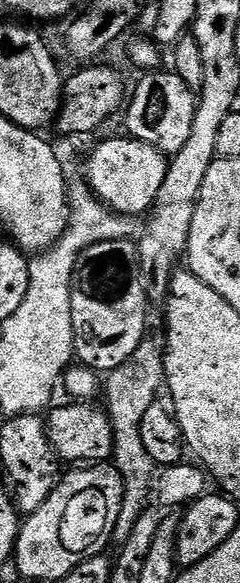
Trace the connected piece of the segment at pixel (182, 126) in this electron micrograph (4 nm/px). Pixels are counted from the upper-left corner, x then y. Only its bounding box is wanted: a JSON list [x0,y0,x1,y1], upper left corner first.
[126,71,196,155]

